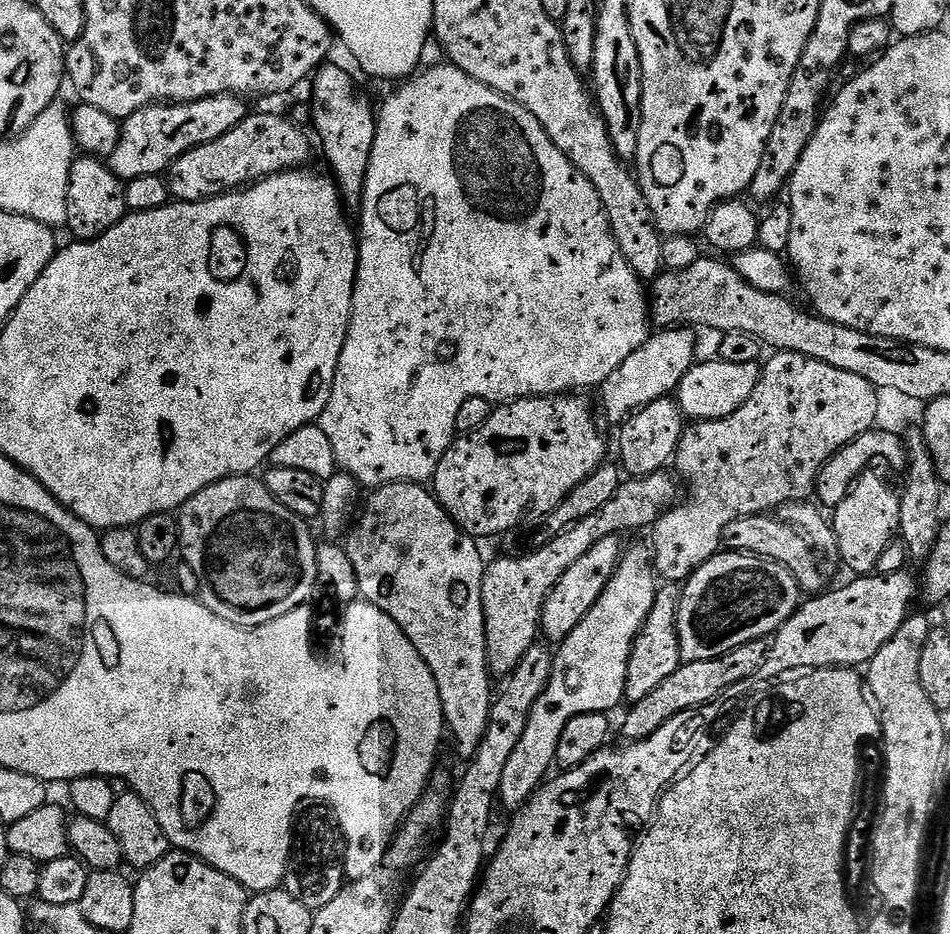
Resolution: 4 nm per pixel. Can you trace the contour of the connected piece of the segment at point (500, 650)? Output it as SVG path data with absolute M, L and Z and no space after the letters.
M661 470L654 474L634 476L621 483L618 494L614 494L614 498L610 498L610 502L606 502L606 506L602 506L602 510L594 510L594 514L590 514L590 518L582 518L571 528L563 529L559 534L556 534L560 536L554 537L549 544L542 545L537 552L528 552L525 556L504 556L501 560L494 561L493 564L491 561L485 567L482 578L486 654L491 675L496 678L507 677L518 666L518 662L522 662L522 658L526 658L526 650L530 650L538 643L538 637L541 635L540 615L544 609L546 598L558 582L558 578L562 578L562 574L566 574L566 570L570 570L570 566L574 566L574 562L578 562L578 558L582 558L582 554L594 550L594 546L598 546L598 542L602 542L602 538L619 537L620 532L636 532L639 528L651 529L657 520L661 520L666 513L677 507L681 500L681 481L671 471Z

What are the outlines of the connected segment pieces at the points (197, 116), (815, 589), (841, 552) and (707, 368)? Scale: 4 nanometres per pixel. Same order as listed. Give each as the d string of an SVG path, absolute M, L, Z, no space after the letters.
M211 96L205 100L195 100L189 104L151 104L130 114L120 125L118 150L107 157L106 163L112 173L125 182L134 178L160 176L167 173L172 164L182 154L203 144L222 138L234 126L238 126L250 115L245 101L239 96Z
M775 515L747 516L730 522L730 526L726 526L724 531L722 544L727 551L747 552L750 556L760 556L764 560L773 560L786 566L786 570L790 570L790 574L800 583L805 593L816 594L825 587L824 576L820 573L821 561L812 545L803 534L790 525L782 523Z
M876 470L864 472L853 484L846 498L831 513L830 523L836 535L836 551L846 567L856 576L876 572L878 558L900 534L900 492L892 489Z
M722 359L693 363L682 378L674 399L689 421L721 420L738 410L754 394L762 368L757 362L726 362Z

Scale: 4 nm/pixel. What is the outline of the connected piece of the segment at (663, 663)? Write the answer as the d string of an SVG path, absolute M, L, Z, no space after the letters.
M676 582L661 583L656 589L654 606L650 606L650 614L646 614L644 624L636 635L626 662L624 700L629 705L642 702L642 698L654 694L654 690L658 690L658 686L662 686L662 682L666 682L666 678L670 678L670 674L674 674L674 670L678 670L684 663L678 638L678 610L681 595L681 585Z

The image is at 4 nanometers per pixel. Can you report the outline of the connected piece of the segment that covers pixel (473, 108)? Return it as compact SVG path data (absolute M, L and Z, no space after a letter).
M441 62L441 64L434 65L433 68L426 68L415 78L401 83L397 87L401 88L381 108L380 105L378 108L374 146L370 154L370 166L364 183L364 199L361 200L358 209L358 215L360 215L360 224L358 220L360 261L356 271L352 317L348 327L346 346L342 346L342 354L338 358L338 370L334 378L334 386L330 390L330 402L326 402L326 410L320 415L318 421L320 429L326 434L326 438L330 438L330 446L334 446L337 465L345 473L351 475L360 486L365 489L368 487L368 490L378 489L388 483L427 485L436 475L438 462L442 462L446 450L458 435L456 419L458 418L458 410L465 404L466 398L486 398L493 402L511 402L525 400L528 396L576 394L584 390L580 388L599 389L600 385L606 382L606 378L610 378L610 374L614 374L614 370L618 370L618 366L622 366L622 362L626 362L626 358L630 358L630 354L634 350L638 350L638 346L642 346L648 341L650 335L650 300L646 295L645 285L637 276L636 271L628 265L624 255L620 253L620 247L612 233L608 215L605 214L602 202L598 198L598 190L594 190L592 183L582 173L576 171L576 168L566 158L566 154L562 154L562 150L558 150L558 146L554 146L554 142L550 142L550 138L546 134L546 130L542 130L538 118L534 118L534 114L530 114L530 110L526 110L518 102L514 102L510 98L498 94L490 86L478 82L478 78L470 78L470 74L458 70L452 64Z

